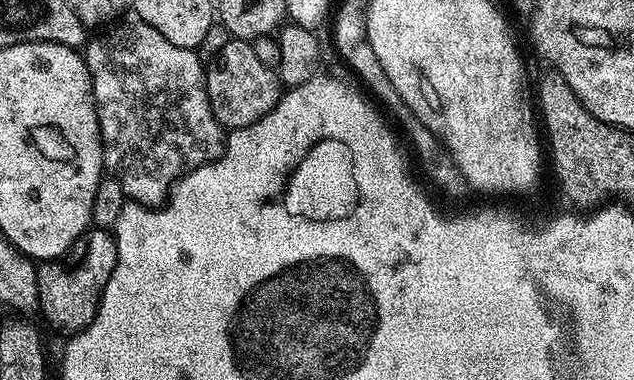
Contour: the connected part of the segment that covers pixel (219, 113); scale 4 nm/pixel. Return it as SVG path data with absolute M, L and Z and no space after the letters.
M231 38L220 49L220 53L209 60L204 71L208 105L216 121L224 129L233 129L252 125L264 117L278 103L280 98L280 80L275 68L270 67L254 52L253 42Z

